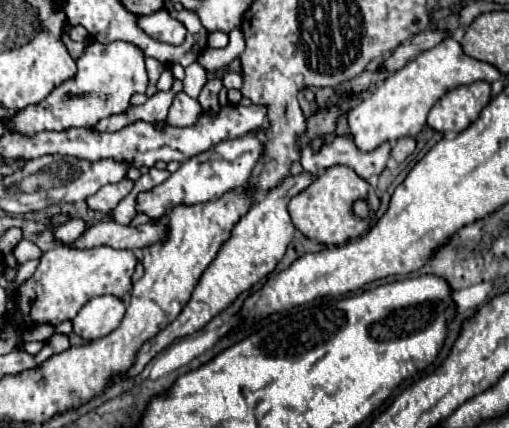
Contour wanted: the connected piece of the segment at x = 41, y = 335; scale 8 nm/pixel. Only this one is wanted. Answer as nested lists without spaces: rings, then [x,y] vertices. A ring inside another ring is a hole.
[[[49,324],[37,326],[33,330],[27,330],[27,334],[23,336],[23,340],[41,340],[41,342],[45,342],[45,340],[49,340],[53,336],[53,332],[55,332],[55,328],[49,326]]]

